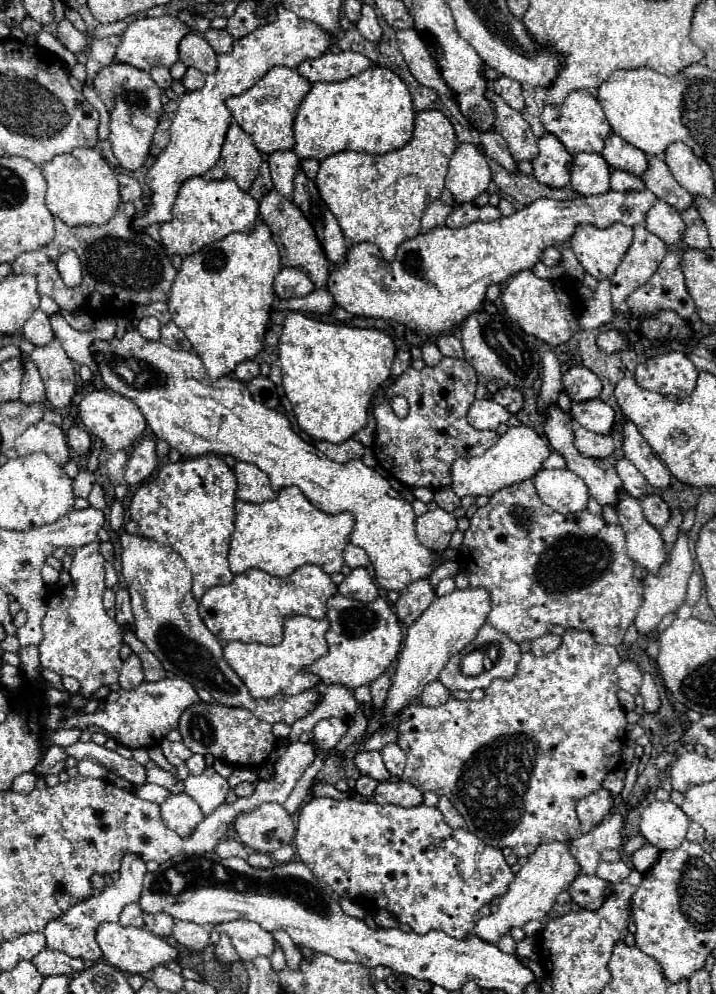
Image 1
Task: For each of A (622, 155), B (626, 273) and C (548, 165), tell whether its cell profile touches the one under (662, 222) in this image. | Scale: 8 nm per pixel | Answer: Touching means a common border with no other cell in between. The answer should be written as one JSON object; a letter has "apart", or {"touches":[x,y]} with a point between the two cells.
{"A":"apart","B":{"touches":[656,235]},"C":"apart"}

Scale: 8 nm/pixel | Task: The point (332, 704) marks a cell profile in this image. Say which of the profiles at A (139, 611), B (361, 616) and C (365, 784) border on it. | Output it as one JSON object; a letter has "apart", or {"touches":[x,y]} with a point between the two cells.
{"A":{"touches":[312,709]},"B":{"touches":[339,683]},"C":"apart"}

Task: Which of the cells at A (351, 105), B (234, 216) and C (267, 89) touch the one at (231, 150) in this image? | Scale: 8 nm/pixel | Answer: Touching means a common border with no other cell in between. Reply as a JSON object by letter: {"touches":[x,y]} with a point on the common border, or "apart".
{"A":"apart","B":{"touches":[227,178]},"C":{"touches":[248,134]}}

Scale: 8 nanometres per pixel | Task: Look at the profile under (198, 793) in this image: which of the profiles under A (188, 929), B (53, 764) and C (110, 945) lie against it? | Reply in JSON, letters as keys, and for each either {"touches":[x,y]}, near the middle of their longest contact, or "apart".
{"A":"apart","B":"apart","C":"apart"}

